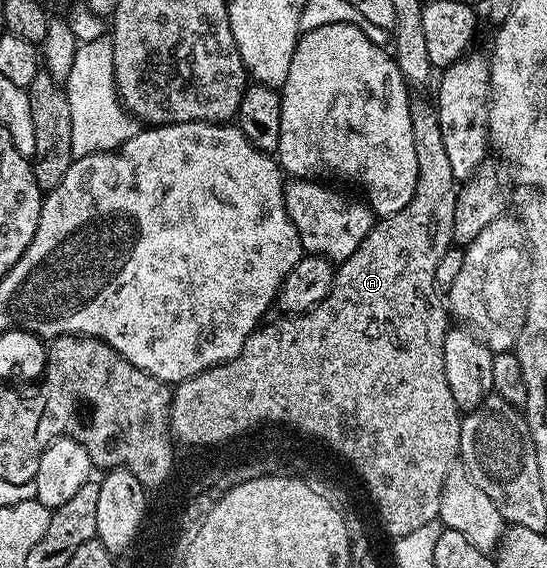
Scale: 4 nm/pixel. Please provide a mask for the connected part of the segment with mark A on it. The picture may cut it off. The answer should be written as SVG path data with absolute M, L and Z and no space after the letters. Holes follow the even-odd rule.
M415 99L410 102L409 110L411 111L411 127L415 135L415 159L419 167L417 186L411 203L407 203L403 211L395 211L395 215L380 218L374 224L372 231L363 239L363 243L355 247L355 255L351 255L336 266L331 291L316 307L305 313L283 315L271 326L260 326L254 329L253 334L243 343L243 351L239 351L235 359L224 361L221 365L211 367L199 375L188 377L186 381L180 382L173 389L173 405L169 408L170 427L175 427L182 437L190 441L217 441L218 438L237 433L237 430L245 429L245 426L253 425L254 422L264 418L293 422L293 425L302 426L304 430L321 433L321 437L329 437L329 441L333 441L337 449L345 449L345 453L349 453L349 457L353 457L353 461L361 465L361 472L365 473L365 477L369 477L369 484L373 485L373 493L377 494L377 500L383 507L379 512L379 525L382 525L393 539L407 535L407 531L416 531L417 528L438 520L441 492L446 479L449 478L450 469L454 468L459 457L459 431L463 416L462 410L458 409L455 403L455 395L451 395L451 387L447 387L447 371L443 367L443 343L451 328L451 317L447 312L447 305L442 294L441 297L437 294L437 268L440 267L449 245L454 244L453 220L459 182L455 179L455 175L451 175L451 162L447 160L447 147L443 147L443 135L439 131L439 119L434 102ZM295 331L299 333L297 339L301 341L313 335L321 335L321 341L323 339L327 341L329 355L325 357L325 361L321 361L321 367L319 363L317 367L309 367L309 363L305 363L307 367L297 367L297 365L291 367L291 339L295 341Z

